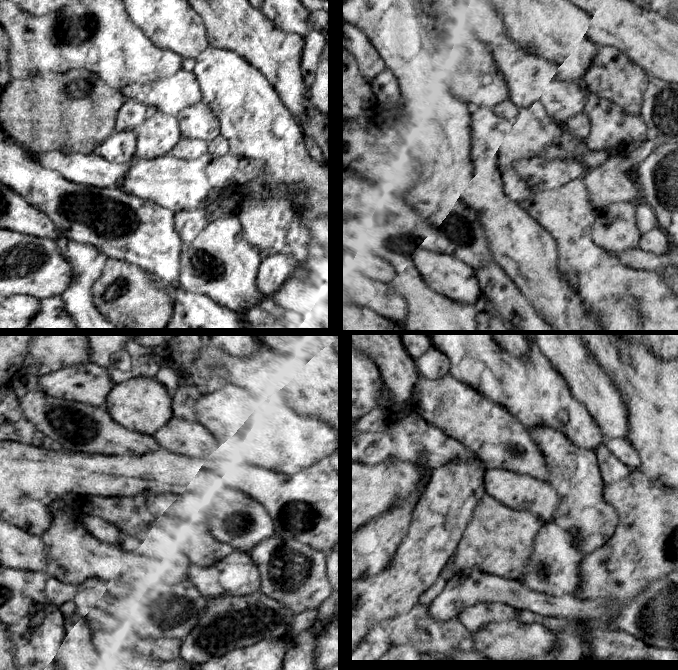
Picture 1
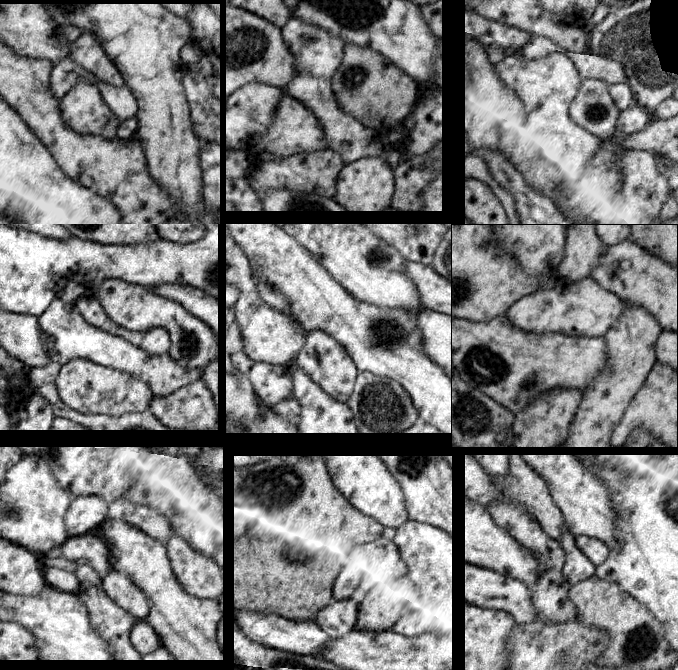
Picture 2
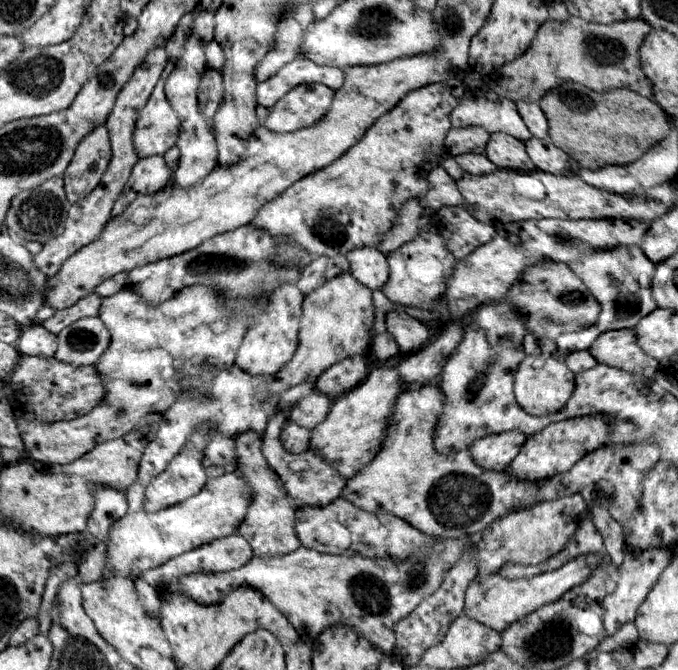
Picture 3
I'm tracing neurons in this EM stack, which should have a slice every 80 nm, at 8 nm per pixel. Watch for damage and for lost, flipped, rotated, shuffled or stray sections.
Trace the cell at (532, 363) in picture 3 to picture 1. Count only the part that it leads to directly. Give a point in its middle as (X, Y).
(141, 405)

